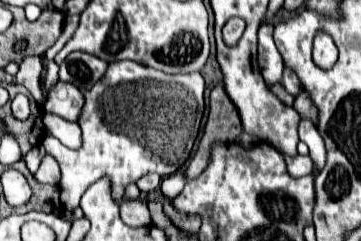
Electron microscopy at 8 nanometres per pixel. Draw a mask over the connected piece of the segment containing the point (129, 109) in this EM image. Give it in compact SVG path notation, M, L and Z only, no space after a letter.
M133 60L109 64L99 84L85 92L85 108L79 118L83 146L71 150L57 138L47 136L43 148L61 166L61 204L75 210L83 192L103 176L111 178L115 200L121 202L125 188L141 176L157 172L171 176L187 162L203 118L205 80L199 72L169 76L161 70L143 66Z

